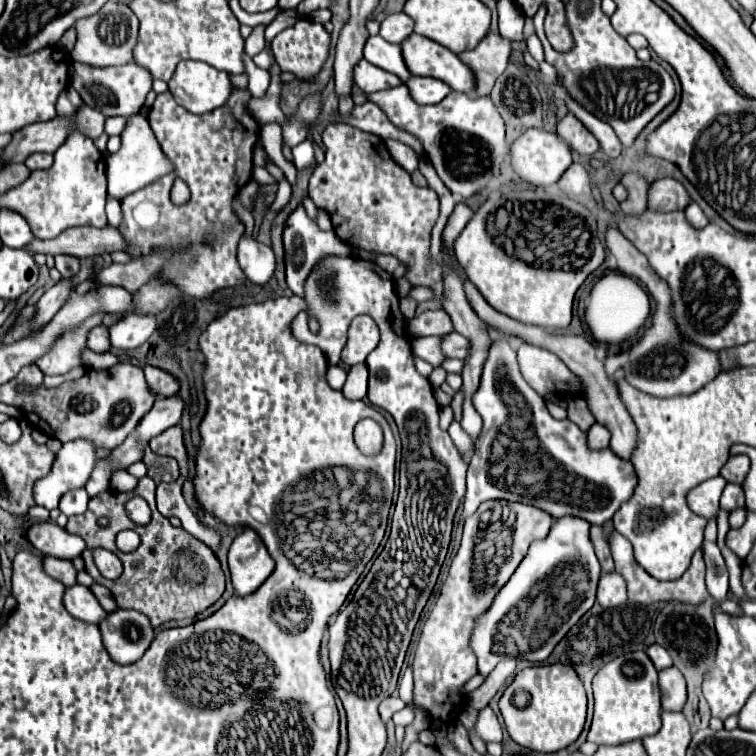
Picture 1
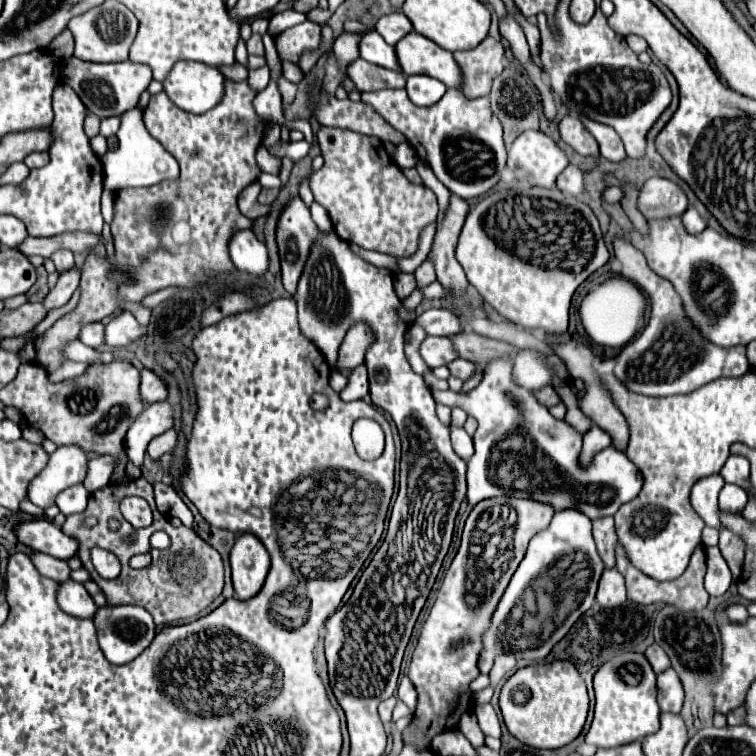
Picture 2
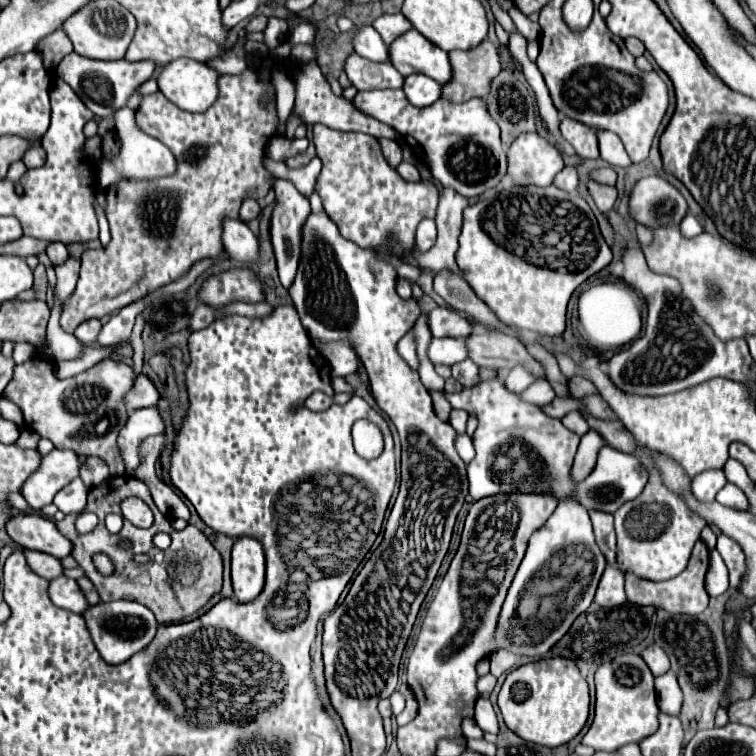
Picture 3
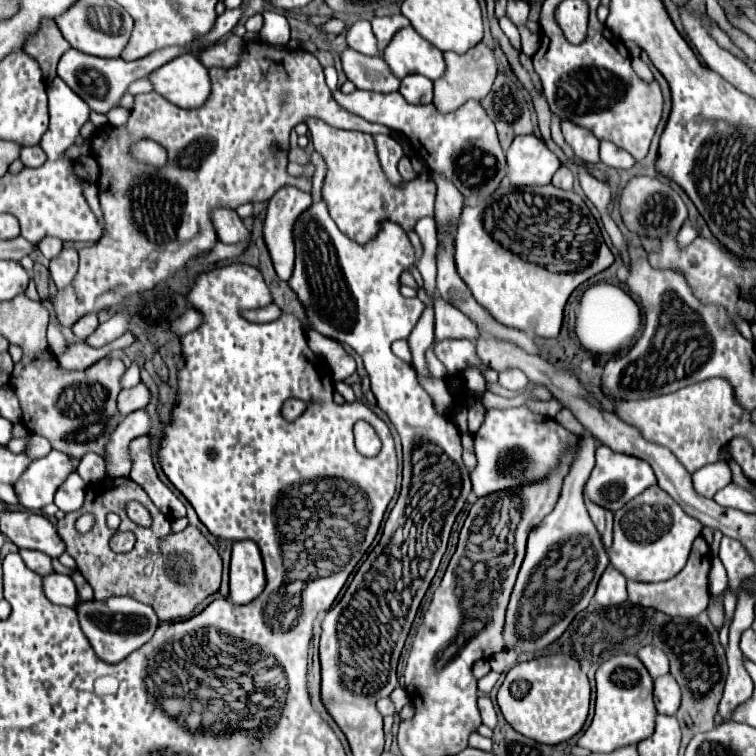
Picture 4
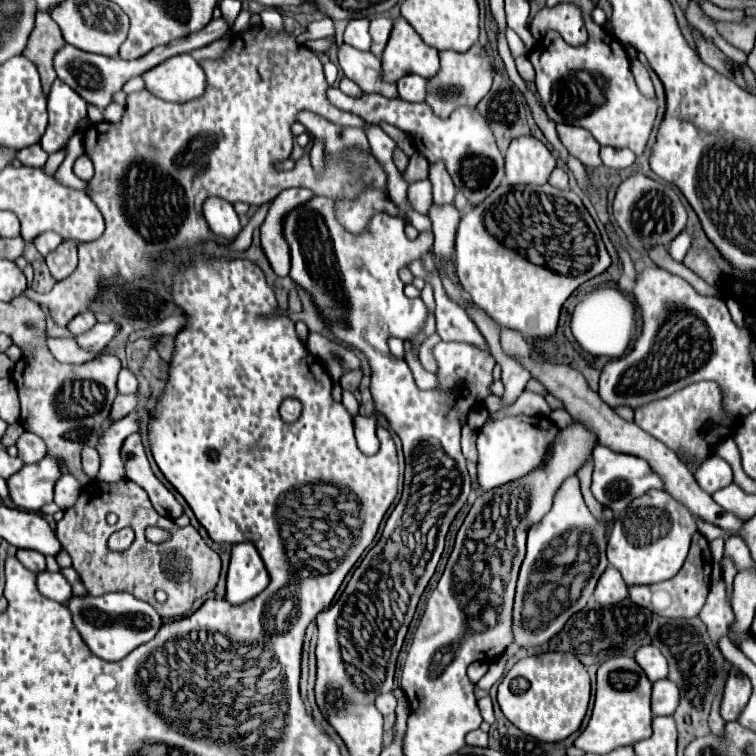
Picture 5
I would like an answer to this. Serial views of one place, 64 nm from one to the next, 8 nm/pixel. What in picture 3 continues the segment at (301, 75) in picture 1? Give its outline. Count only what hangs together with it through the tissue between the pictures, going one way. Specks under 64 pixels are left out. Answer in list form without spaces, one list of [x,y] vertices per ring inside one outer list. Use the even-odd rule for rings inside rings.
[[[300,24],[294,28],[294,32],[290,34],[288,40],[292,44],[310,44],[310,42],[314,42],[314,36],[316,36],[316,30],[310,24]]]

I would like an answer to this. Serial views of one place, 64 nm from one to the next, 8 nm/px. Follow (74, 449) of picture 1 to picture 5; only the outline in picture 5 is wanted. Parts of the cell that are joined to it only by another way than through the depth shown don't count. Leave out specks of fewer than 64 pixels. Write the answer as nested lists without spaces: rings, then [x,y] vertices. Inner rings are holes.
[[[52,456],[36,464],[28,464],[6,480],[10,500],[28,512],[38,512],[44,504],[52,502],[54,482],[60,478],[60,462]]]

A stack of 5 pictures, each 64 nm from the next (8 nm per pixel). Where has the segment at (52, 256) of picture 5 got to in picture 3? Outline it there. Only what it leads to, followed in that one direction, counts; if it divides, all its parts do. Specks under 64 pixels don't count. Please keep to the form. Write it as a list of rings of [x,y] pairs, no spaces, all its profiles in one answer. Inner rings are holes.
[[[70,256],[64,264],[54,266],[54,270],[56,270],[56,296],[60,300],[64,300],[76,288],[76,280],[78,280],[78,272],[80,272],[80,260]]]

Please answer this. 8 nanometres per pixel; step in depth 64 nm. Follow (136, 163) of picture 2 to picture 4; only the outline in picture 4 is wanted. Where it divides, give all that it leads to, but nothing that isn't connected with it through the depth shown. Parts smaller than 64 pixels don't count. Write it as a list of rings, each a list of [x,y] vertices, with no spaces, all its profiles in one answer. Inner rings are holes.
[[[116,106],[116,108],[112,108],[112,112],[108,112],[106,116],[108,116],[108,122],[110,122],[112,126],[122,126],[122,124],[126,124],[128,114],[130,114],[130,110],[126,110],[126,108],[122,108],[122,106]],[[140,140],[138,144],[134,144],[132,156],[136,160],[148,162],[148,164],[152,164],[156,168],[162,168],[166,164],[166,150],[160,144],[152,142],[152,140]]]

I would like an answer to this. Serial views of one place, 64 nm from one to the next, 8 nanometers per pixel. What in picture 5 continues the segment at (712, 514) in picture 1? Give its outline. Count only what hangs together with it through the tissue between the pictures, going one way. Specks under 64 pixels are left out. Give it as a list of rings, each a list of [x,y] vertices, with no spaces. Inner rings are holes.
[[[714,454],[708,460],[704,460],[704,464],[698,468],[696,482],[700,484],[702,490],[712,494],[712,492],[732,484],[732,468],[726,460],[722,460],[720,456]]]

